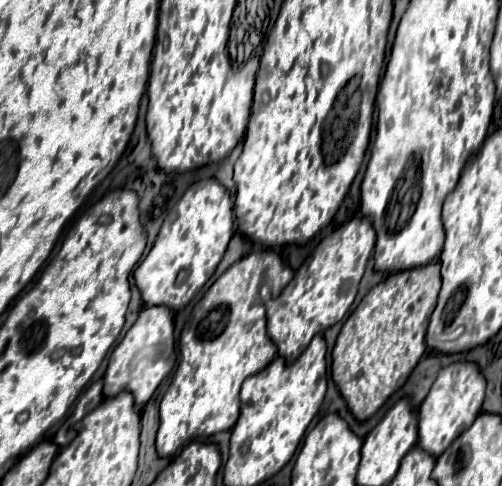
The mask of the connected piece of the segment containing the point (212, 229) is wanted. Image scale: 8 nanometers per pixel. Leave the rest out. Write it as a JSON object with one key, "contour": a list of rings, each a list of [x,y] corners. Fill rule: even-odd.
{"contour":[[[214,178],[194,182],[182,194],[172,214],[166,216],[150,254],[134,272],[134,280],[148,306],[164,304],[172,310],[180,310],[194,298],[214,274],[234,234],[236,224],[232,208],[234,204],[228,190]]]}

